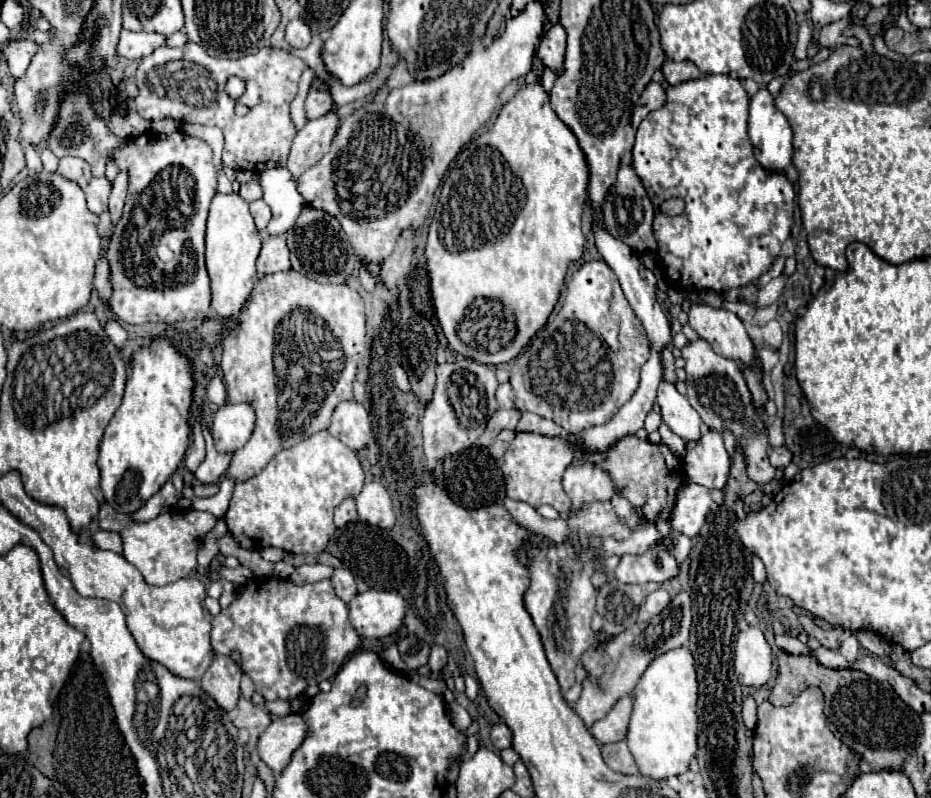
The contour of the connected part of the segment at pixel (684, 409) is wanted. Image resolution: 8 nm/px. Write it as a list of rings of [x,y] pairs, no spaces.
[[[663,381],[657,391],[657,405],[661,407],[663,423],[685,441],[699,441],[701,419],[689,401],[675,389],[675,385]]]

